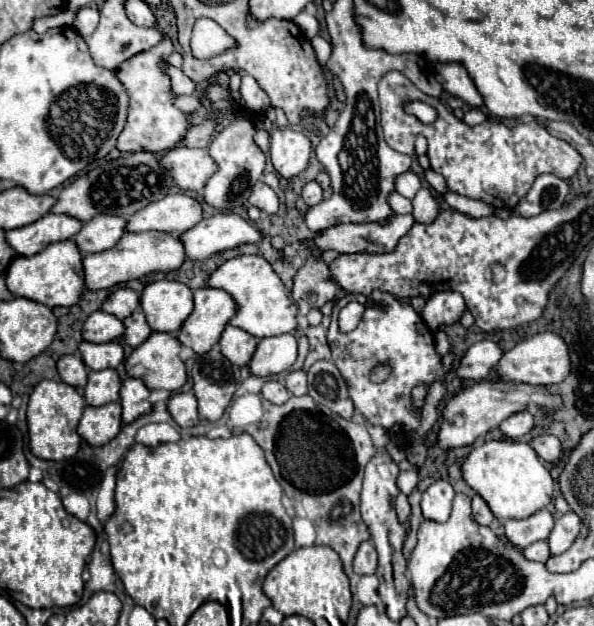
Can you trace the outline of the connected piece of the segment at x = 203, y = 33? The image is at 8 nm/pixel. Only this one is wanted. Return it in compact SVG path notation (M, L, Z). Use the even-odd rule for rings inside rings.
M198 18L194 24L190 48L194 58L198 60L208 60L218 54L224 54L230 48L236 48L236 40L214 20L210 18Z

